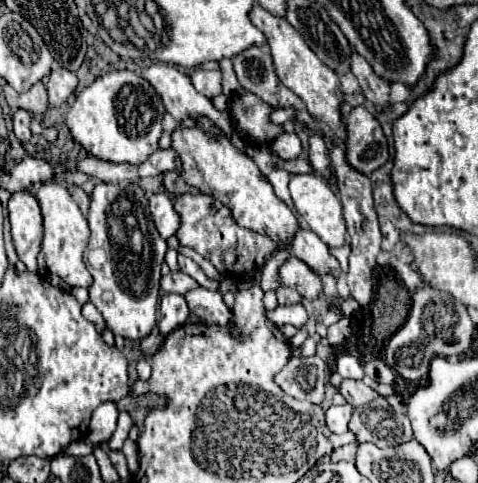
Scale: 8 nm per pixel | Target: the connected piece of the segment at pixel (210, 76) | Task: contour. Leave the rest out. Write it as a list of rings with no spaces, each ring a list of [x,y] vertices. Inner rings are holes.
[[[201,67],[189,69],[189,79],[193,83],[193,87],[205,95],[205,97],[215,97],[221,93],[221,71],[205,71]]]

